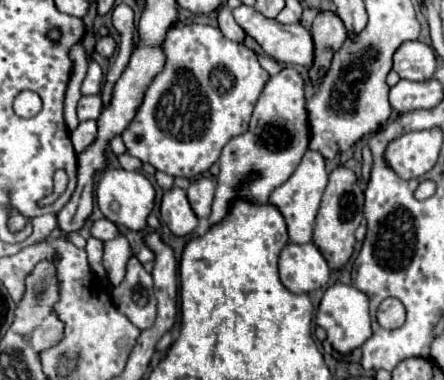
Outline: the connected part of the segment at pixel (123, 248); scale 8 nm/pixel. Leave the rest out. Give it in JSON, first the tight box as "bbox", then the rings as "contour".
{"bbox":[104,236,132,286],"contour":[[[118,236],[114,240],[104,242],[104,268],[112,286],[118,286],[124,280],[126,262],[130,256],[132,252],[126,236]]]}

